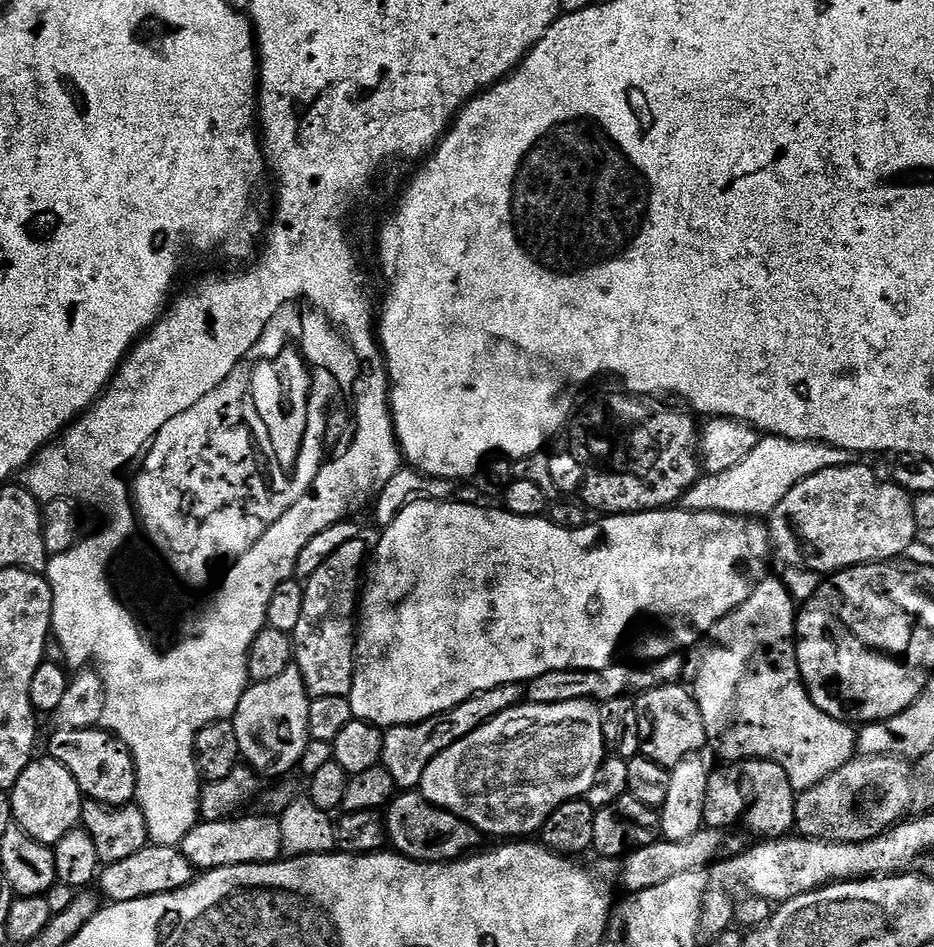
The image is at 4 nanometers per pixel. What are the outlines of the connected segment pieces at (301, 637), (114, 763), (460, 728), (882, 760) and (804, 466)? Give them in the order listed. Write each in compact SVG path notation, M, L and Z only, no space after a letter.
M357 538L350 542L342 542L342 546L338 546L338 550L334 550L334 554L330 554L330 558L326 558L318 566L318 570L314 570L314 574L310 574L304 581L304 597L302 598L302 614L298 614L298 626L290 634L292 637L292 654L294 657L294 666L302 674L304 685L308 691L309 697L312 698L338 698L339 696L349 696L352 692L352 674L356 671L356 637L357 637L357 621L352 621L352 615L358 612L358 593L362 588L362 572L360 576L360 567L365 567L366 557L369 555L370 548L362 542L363 539Z
M60 728L48 740L47 755L57 760L78 782L81 793L93 801L109 806L129 803L136 790L136 765L131 752L111 732L94 728Z
M500 684L497 688L471 696L466 702L454 706L448 712L440 712L437 716L431 716L429 720L419 720L417 724L398 724L389 727L384 732L380 764L395 778L397 789L415 789L419 785L426 766L430 766L430 762L435 756L442 754L442 750L474 734L474 730L478 730L483 724L490 722L508 708L517 707L525 696L525 689L519 684Z
M899 756L854 758L818 782L818 786L796 796L795 831L809 840L827 840L834 844L861 844L885 835L911 813L908 811L912 800L914 804L918 796L914 768L908 764L911 763Z
M765 435L730 470L722 470L722 474L713 476L704 474L692 487L684 491L683 507L689 512L725 512L731 516L747 516L749 518L760 518L760 515L771 514L806 478L818 474L827 468L840 468L849 463L849 453L842 448L833 448L830 444L822 444L815 440L791 440L786 436Z

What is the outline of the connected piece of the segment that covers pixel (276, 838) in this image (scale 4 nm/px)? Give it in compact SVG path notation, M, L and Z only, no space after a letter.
M263 815L201 821L184 836L180 851L195 869L202 872L232 865L275 863L282 854L281 826L275 817Z

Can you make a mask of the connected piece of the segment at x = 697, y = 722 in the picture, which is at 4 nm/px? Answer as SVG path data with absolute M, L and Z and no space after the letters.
M683 683L671 684L655 688L649 692L644 692L635 697L636 713L638 714L638 734L640 735L639 755L646 757L648 760L658 762L669 770L678 767L680 763L689 758L695 757L696 752L704 744L704 739L709 739L710 733L702 722L702 714L698 710L698 702L691 691L684 689Z

